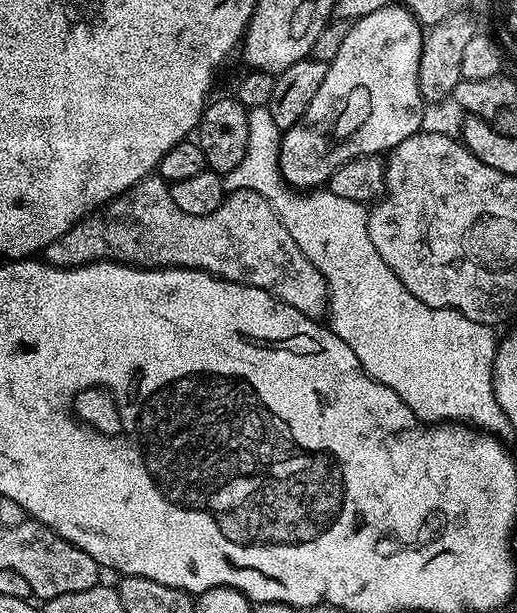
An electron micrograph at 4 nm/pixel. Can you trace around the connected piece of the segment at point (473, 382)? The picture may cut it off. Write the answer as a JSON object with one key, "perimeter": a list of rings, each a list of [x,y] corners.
{"perimeter":[[[269,106],[249,108],[248,153],[244,161],[236,165],[224,177],[224,187],[231,191],[255,191],[274,206],[284,229],[292,233],[292,241],[300,245],[304,257],[320,269],[330,290],[328,323],[334,332],[356,353],[360,365],[378,383],[388,385],[406,402],[408,409],[417,419],[427,425],[438,425],[443,421],[469,421],[479,428],[486,429],[494,418],[499,418],[498,402],[494,396],[494,352],[496,338],[489,326],[464,317],[448,307],[429,307],[419,301],[404,286],[400,277],[376,253],[372,237],[368,237],[368,207],[365,203],[348,201],[348,197],[336,197],[328,189],[314,189],[309,193],[290,186],[278,168],[278,144],[280,129],[272,121]]]}

